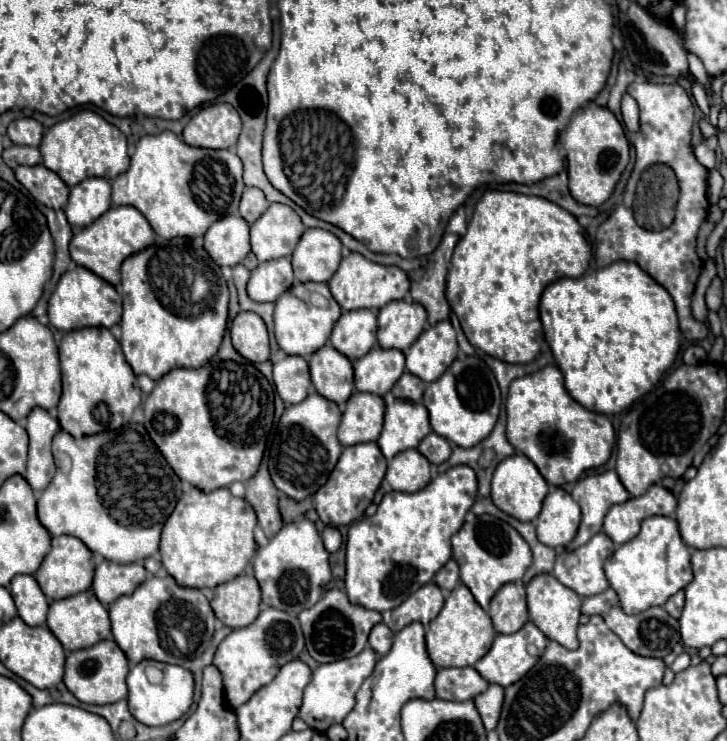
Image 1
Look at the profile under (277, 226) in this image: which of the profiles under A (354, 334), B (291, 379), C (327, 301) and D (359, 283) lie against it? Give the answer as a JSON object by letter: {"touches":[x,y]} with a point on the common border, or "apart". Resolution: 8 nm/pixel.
{"A":"apart","B":"apart","C":"apart","D":"apart"}

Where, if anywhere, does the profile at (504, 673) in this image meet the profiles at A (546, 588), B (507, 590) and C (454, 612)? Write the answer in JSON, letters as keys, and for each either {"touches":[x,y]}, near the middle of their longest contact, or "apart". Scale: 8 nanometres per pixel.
{"A":{"touches":[539,629]},"B":{"touches":[514,631]},"C":{"touches":[487,651]}}

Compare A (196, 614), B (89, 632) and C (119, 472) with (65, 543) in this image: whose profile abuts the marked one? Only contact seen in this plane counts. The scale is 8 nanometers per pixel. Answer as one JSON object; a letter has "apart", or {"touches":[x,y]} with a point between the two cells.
{"A":"apart","B":{"touches":[70,595]},"C":{"touches":[79,539]}}

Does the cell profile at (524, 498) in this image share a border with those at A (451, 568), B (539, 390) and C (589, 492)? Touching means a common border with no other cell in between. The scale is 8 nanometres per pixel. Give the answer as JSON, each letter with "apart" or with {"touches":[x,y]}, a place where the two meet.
{"A":"apart","B":{"touches":[535,467]},"C":"apart"}

